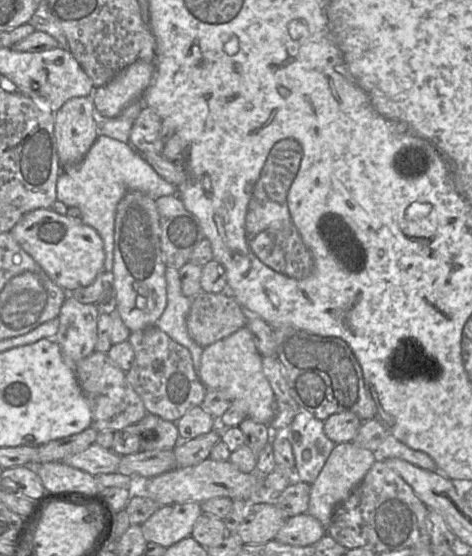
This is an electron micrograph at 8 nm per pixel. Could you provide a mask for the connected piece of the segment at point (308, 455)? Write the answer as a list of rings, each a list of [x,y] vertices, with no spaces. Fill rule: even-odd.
[[[299,408],[289,427],[276,434],[283,434],[292,445],[295,480],[314,483],[336,445],[326,436],[323,421]],[[294,432],[300,434],[299,440],[294,439]]]

